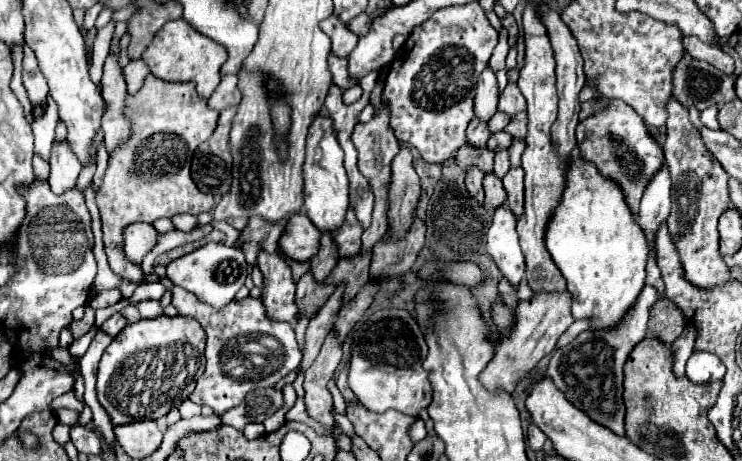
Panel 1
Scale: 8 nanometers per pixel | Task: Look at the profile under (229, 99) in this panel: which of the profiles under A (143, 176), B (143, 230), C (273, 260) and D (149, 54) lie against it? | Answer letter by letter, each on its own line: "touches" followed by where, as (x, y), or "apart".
A: touches (211, 108)
B: apart
C: apart
D: touches (214, 89)

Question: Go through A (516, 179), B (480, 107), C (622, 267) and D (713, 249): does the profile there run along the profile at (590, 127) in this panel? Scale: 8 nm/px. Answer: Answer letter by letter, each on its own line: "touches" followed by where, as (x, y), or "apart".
A: apart
B: apart
C: touches (610, 180)
D: touches (663, 155)

